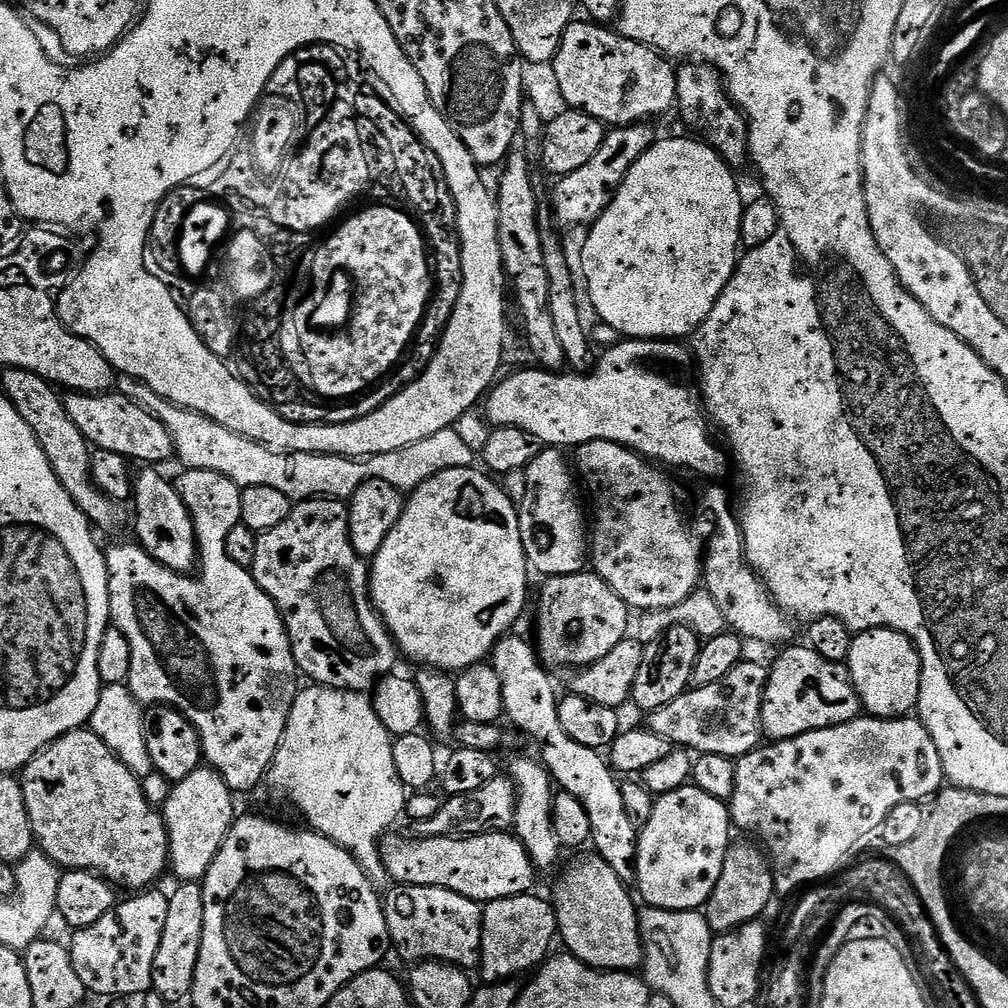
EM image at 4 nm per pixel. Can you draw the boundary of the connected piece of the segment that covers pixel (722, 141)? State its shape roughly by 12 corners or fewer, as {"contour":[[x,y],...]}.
{"contour":[[713,65],[676,73],[678,112],[728,163],[749,163],[748,118]]}

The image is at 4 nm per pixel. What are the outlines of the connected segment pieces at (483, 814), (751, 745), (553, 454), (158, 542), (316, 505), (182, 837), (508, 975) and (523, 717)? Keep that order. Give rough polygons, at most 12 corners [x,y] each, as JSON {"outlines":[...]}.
{"outlines":[[[504,774],[448,796],[415,835],[481,836],[517,822],[517,788]],[[745,659],[647,713],[673,746],[761,747],[769,669]],[[563,451],[526,470],[520,533],[541,577],[585,571],[590,532]],[[134,480],[138,543],[161,569],[198,564],[196,527],[175,483]],[[299,501],[250,571],[309,681],[395,669],[345,501]],[[207,766],[173,783],[170,872],[203,881],[233,826],[234,793]],[[537,894],[483,905],[488,982],[539,969],[558,936]],[[505,634],[490,653],[504,716],[545,744],[552,780],[590,814],[591,843],[625,882],[638,827],[621,781],[562,728],[535,647]]]}

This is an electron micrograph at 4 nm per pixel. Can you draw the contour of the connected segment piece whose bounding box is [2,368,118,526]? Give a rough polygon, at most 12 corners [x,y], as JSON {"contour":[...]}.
{"contour":[[5,368],[2,390],[93,526],[117,501],[93,484],[93,449],[61,393]]}

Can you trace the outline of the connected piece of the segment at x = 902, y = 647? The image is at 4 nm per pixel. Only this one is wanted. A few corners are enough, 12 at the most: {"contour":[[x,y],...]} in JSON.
{"contour":[[893,628],[855,633],[846,665],[865,713],[904,718],[924,663]]}

